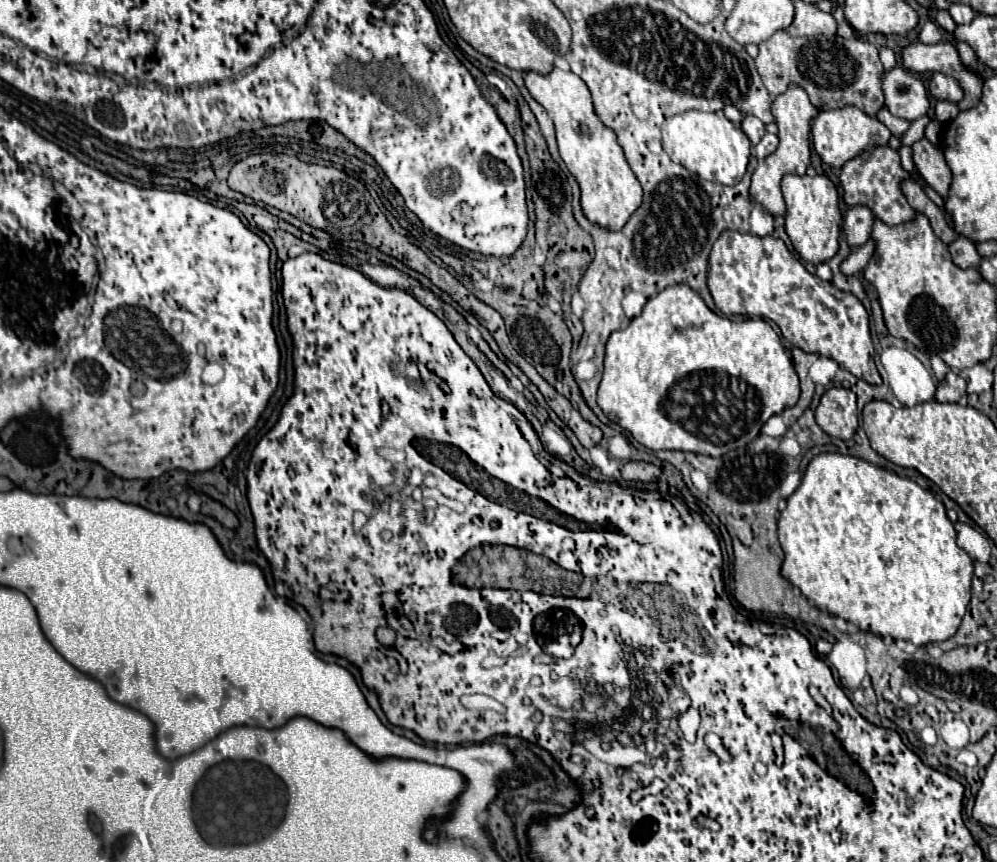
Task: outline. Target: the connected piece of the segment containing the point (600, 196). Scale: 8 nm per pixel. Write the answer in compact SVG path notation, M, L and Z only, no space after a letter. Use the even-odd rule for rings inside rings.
M561 56L555 58L553 71L549 75L527 71L523 73L523 79L531 97L545 107L555 123L559 155L581 187L583 215L593 225L599 225L607 231L619 231L629 221L631 213L639 209L643 201L643 189L635 173L627 165L615 131L599 121L599 115L595 113L591 101L591 91L587 89L585 81L571 72L568 63Z

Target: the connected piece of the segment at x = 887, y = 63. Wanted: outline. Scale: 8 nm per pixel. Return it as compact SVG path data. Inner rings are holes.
M881 48L879 51L879 56L885 70L893 69L893 67L896 67L896 56L890 48Z

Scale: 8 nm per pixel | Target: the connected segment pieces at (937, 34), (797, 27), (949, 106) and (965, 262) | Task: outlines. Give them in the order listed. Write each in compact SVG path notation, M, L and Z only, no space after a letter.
M927 21L925 27L923 27L921 33L919 33L919 41L921 41L921 43L931 43L931 45L935 45L935 43L939 43L941 39L943 39L941 27L939 27L935 21Z
M795 1L795 19L787 27L793 37L811 37L811 35L835 35L837 21L831 13L817 9L813 3Z
M937 101L937 105L935 105L935 117L937 117L941 123L949 123L949 121L953 121L957 115L959 115L957 103L953 103L953 101Z
M959 237L955 239L951 245L949 245L949 251L951 251L951 257L953 257L953 263L959 265L959 267L973 267L977 269L979 263L981 263L981 257L975 249L975 243L969 241L967 237Z

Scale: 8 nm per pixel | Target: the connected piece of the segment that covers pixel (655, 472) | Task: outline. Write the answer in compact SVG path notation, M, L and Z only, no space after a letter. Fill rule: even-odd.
M627 461L627 469L623 469L625 481L649 483L649 481L659 479L659 475L661 475L661 469L651 463L645 463L645 461Z

